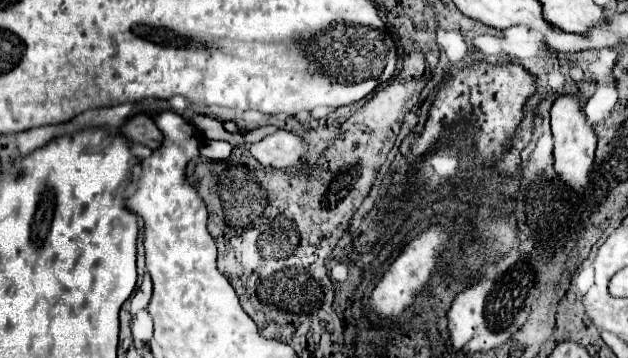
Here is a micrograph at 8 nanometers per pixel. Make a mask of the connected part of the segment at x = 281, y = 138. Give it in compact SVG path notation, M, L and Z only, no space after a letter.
M278 130L272 136L250 146L250 154L262 164L278 170L296 172L304 162L306 144L292 132Z

